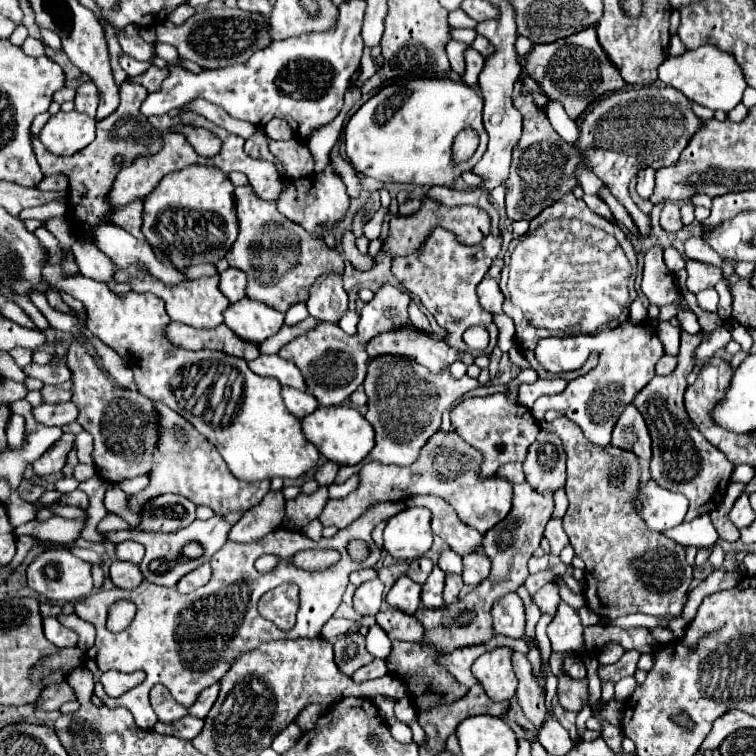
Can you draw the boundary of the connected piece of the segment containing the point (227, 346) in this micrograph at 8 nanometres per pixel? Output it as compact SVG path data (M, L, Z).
M170 323L166 335L174 345L180 345L184 349L218 349L246 361L252 361L260 355L260 347L256 343L238 339L238 335L232 335L232 331L224 323L214 329L194 329L190 325Z

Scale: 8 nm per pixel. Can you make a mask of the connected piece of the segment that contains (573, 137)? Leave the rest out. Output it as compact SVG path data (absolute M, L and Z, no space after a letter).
M548 101L548 119L550 119L554 131L564 141L568 141L570 145L574 145L578 141L578 125L572 119L568 119L564 107L558 101Z

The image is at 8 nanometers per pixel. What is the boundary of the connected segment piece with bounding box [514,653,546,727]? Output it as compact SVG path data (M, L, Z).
M514 653L514 671L518 675L518 703L524 711L524 715L536 725L540 727L542 721L546 719L546 705L544 705L544 697L542 691L532 675L532 667L526 659L526 655L522 653Z

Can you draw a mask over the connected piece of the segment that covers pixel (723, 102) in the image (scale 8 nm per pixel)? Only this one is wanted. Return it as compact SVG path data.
M704 45L694 51L686 51L684 55L678 55L678 57L666 57L666 63L658 67L658 79L664 85L670 85L682 91L690 101L702 107L708 107L712 111L720 109L726 113L742 101L742 93L746 89L742 69L738 67L736 59L714 45Z

